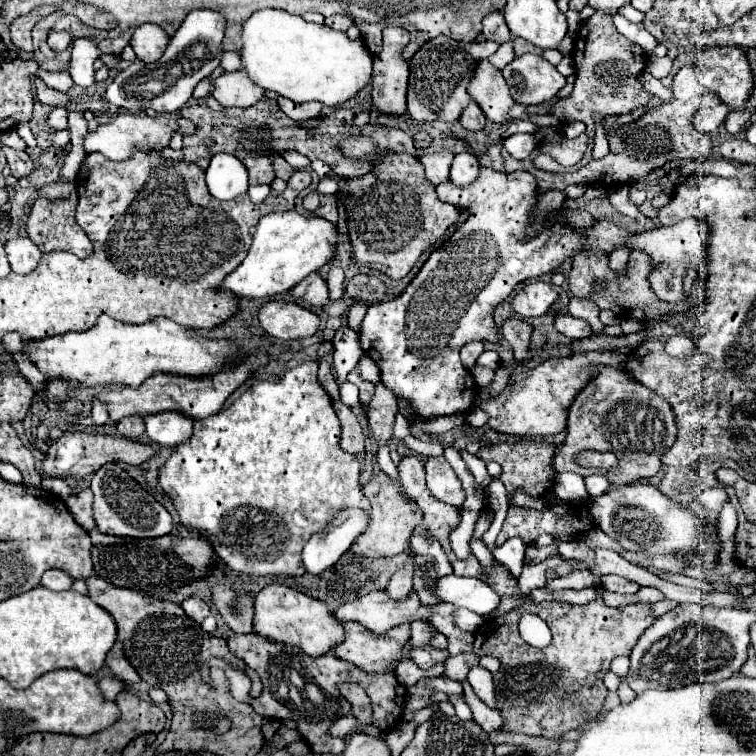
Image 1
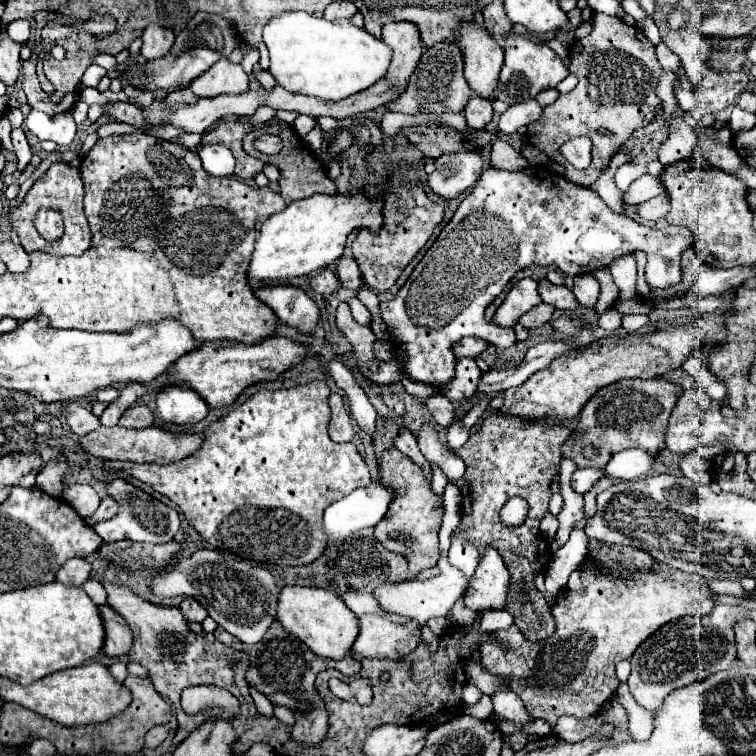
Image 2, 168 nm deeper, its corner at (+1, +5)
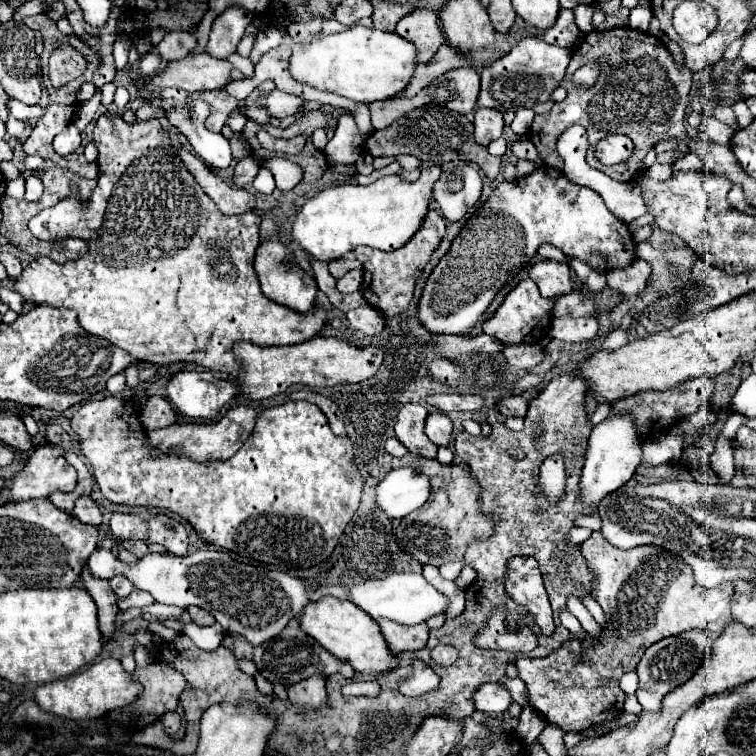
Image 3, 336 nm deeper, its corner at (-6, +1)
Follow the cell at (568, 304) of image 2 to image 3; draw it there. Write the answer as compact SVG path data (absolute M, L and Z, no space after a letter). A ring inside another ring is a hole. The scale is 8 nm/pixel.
M539 261L531 267L529 277L537 283L543 297L557 297L563 293L571 293L573 289L567 263Z

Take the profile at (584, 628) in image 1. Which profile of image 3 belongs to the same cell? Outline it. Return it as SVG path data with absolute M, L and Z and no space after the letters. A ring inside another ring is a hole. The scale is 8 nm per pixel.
M595 531L581 545L581 553L595 567L597 579L593 589L601 597L599 603L607 621L615 621L615 627L609 625L601 641L589 635L585 641L569 639L545 659L515 661L519 677L529 691L529 705L551 725L573 733L617 719L623 713L625 693L619 689L619 679L623 673L637 669L649 645L691 629L721 633L731 619L729 605L733 597L733 583L707 589L695 581L691 567L679 555L655 545L623 551L607 543L601 531Z

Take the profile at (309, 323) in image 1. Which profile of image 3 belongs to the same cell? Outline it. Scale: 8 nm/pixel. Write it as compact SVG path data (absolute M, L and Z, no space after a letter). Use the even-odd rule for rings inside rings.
M265 239L259 243L257 255L255 255L255 275L261 283L261 291L275 303L281 303L299 313L307 313L313 307L317 281L313 275L309 275L307 271L303 271L301 267L289 261L289 249L279 239Z

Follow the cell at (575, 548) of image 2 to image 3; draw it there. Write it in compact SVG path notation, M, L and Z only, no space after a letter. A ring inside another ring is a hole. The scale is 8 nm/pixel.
M629 413L625 415L611 415L599 425L593 427L589 435L589 447L587 447L587 459L581 475L581 489L583 489L583 501L591 503L593 507L609 493L617 491L623 487L633 475L635 469L641 463L641 453L643 453L643 439L639 431L635 429L635 417Z

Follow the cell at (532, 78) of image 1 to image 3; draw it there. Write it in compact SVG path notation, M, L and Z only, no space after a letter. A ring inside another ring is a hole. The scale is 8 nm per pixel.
M525 37L517 47L511 49L509 55L481 71L481 93L477 105L507 113L523 107L533 107L537 103L545 103L551 91L559 87L569 65L569 59L571 59L569 49L549 45L537 37Z

